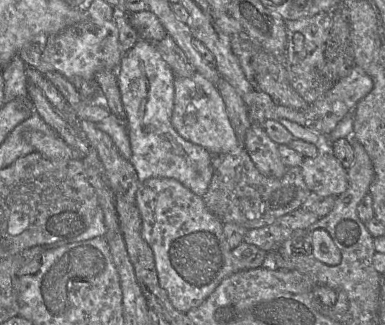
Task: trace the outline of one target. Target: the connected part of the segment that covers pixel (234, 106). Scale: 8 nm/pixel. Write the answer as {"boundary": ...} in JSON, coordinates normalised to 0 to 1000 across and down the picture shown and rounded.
{"boundary":[[[574,237],[561,265],[582,308],[587,345],[610,412],[631,446],[639,406],[652,391],[644,332],[623,289],[582,240]]]}

